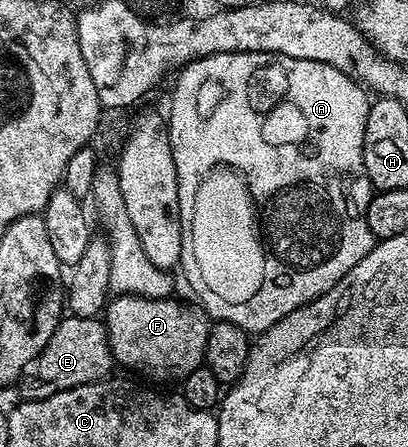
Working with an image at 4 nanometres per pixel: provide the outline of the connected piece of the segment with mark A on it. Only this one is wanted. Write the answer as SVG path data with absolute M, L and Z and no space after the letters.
M262 51L208 55L185 64L178 75L181 76L169 103L169 119L167 115L171 149L177 157L177 175L201 175L201 179L205 179L201 191L197 191L197 219L193 219L193 243L197 243L197 255L193 260L201 263L201 276L209 279L209 288L217 291L221 299L229 299L229 307L225 307L225 303L205 303L205 307L214 320L234 323L250 333L260 333L283 321L287 313L295 313L295 309L327 293L327 289L347 277L347 273L371 253L375 237L365 220L365 204L373 199L375 188L367 177L363 161L363 137L371 99L366 88L331 65L286 55L273 56Z

